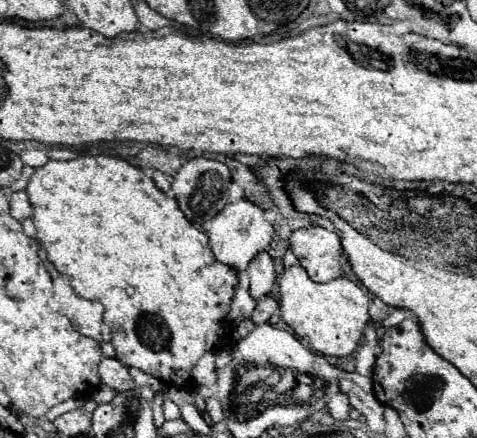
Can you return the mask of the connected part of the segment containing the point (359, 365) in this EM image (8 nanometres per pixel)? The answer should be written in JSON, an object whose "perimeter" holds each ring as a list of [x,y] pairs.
{"perimeter":[[[366,341],[360,345],[354,361],[356,361],[356,371],[358,371],[360,375],[370,375],[370,371],[372,371],[372,361],[374,361],[374,353],[372,353],[372,349],[370,349],[370,345],[368,345]]]}

